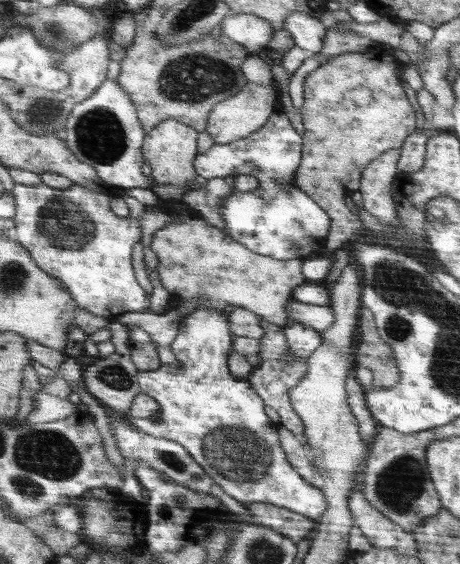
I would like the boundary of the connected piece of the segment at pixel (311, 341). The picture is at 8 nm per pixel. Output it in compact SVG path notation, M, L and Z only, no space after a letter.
M289 323L284 327L290 349L284 355L284 360L290 362L295 358L308 358L315 348L322 344L322 335L312 327L301 325L300 323Z

